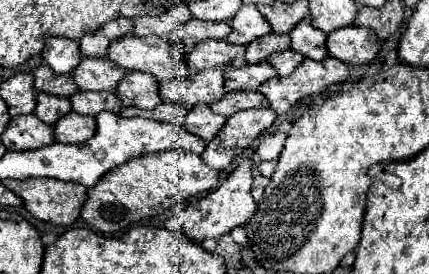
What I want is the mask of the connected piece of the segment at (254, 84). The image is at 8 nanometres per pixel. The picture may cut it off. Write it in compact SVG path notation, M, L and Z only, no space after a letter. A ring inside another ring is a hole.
M256 63L256 65L246 65L240 69L226 69L226 81L224 87L228 91L256 91L264 81L278 77L276 69L272 65Z

